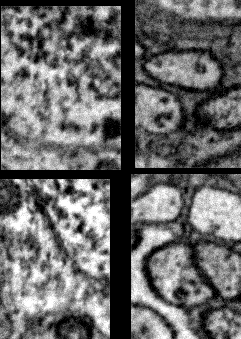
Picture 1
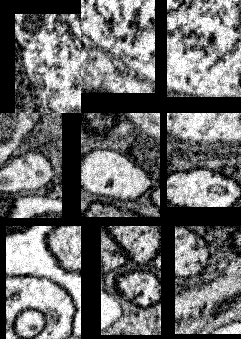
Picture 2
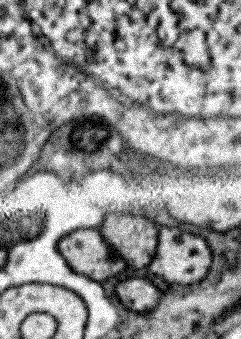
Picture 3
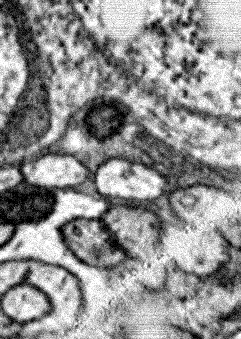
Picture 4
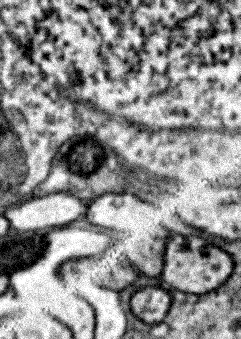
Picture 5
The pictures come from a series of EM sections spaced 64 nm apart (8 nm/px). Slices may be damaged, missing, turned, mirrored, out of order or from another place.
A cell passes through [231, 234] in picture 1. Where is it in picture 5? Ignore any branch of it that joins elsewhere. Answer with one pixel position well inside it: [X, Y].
[110, 211]

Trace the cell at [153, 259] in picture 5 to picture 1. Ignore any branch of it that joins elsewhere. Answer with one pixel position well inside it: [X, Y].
[226, 271]

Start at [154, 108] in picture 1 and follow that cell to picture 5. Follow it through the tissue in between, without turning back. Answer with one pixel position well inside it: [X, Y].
[191, 265]

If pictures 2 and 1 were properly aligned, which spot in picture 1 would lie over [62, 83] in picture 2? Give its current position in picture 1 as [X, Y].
[31, 269]

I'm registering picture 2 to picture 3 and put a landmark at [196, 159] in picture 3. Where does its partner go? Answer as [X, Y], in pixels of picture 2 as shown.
[213, 137]

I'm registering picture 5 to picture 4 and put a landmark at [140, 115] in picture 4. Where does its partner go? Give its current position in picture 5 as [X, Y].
[115, 146]

